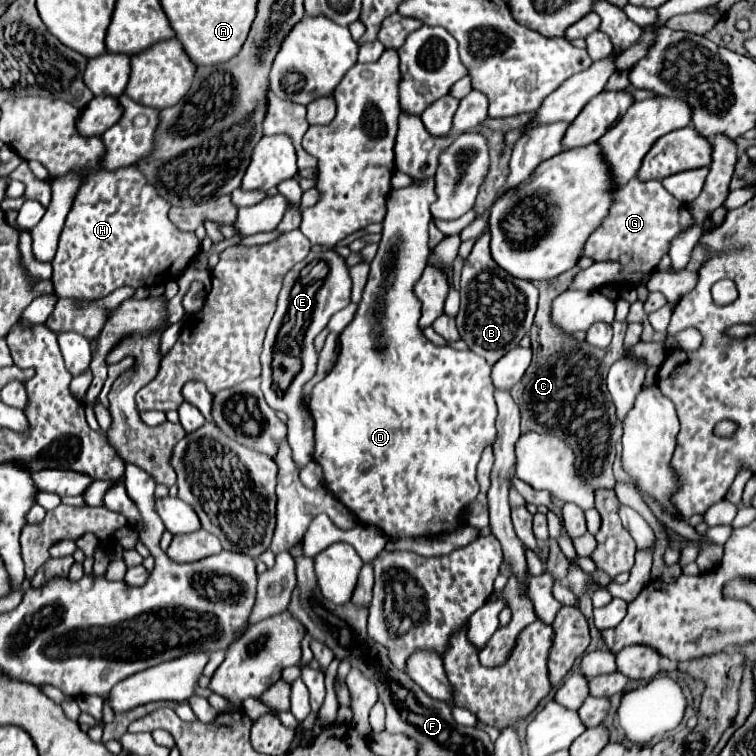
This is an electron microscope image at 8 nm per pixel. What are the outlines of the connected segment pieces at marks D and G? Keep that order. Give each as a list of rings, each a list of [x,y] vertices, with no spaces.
[[[427,179],[427,183],[413,183],[409,187],[403,189],[393,189],[387,195],[387,215],[383,219],[383,233],[381,233],[381,241],[379,241],[379,249],[375,259],[371,261],[371,271],[369,271],[369,281],[367,287],[363,289],[363,297],[357,305],[355,311],[355,319],[351,319],[351,323],[343,329],[343,333],[339,335],[339,355],[337,361],[333,365],[333,369],[327,373],[327,377],[323,381],[319,381],[313,387],[311,393],[311,403],[309,403],[309,413],[313,417],[315,423],[315,453],[313,459],[321,465],[323,469],[323,483],[325,487],[337,495],[337,499],[363,523],[363,525],[373,525],[377,529],[381,529],[389,539],[399,539],[399,537],[437,537],[443,533],[453,533],[461,527],[465,527],[463,521],[463,511],[475,501],[477,493],[479,493],[479,483],[477,483],[477,463],[481,459],[481,453],[487,445],[491,445],[495,441],[495,417],[497,417],[497,407],[495,407],[495,397],[493,391],[495,387],[491,385],[489,373],[491,373],[491,365],[475,355],[473,351],[457,351],[453,347],[437,347],[431,341],[427,341],[427,337],[421,333],[417,321],[421,315],[421,303],[419,299],[413,295],[413,287],[415,283],[421,279],[423,269],[427,267],[427,257],[429,257],[429,221],[431,221],[431,203],[435,201],[435,179]]]
[[[631,179],[615,195],[607,219],[589,235],[583,257],[593,261],[615,261],[621,265],[623,275],[633,273],[653,273],[661,257],[669,251],[671,239],[691,225],[691,215],[683,203],[679,203],[661,181],[639,181]]]

